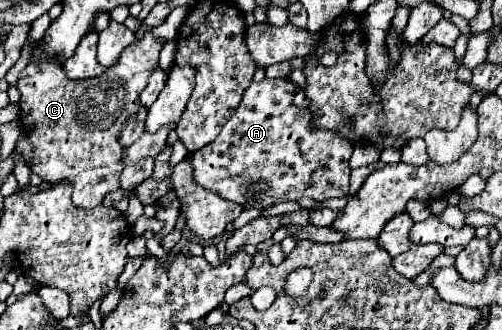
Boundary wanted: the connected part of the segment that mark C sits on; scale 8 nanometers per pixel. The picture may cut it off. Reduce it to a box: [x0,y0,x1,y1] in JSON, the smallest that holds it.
[17,27,165,207]

